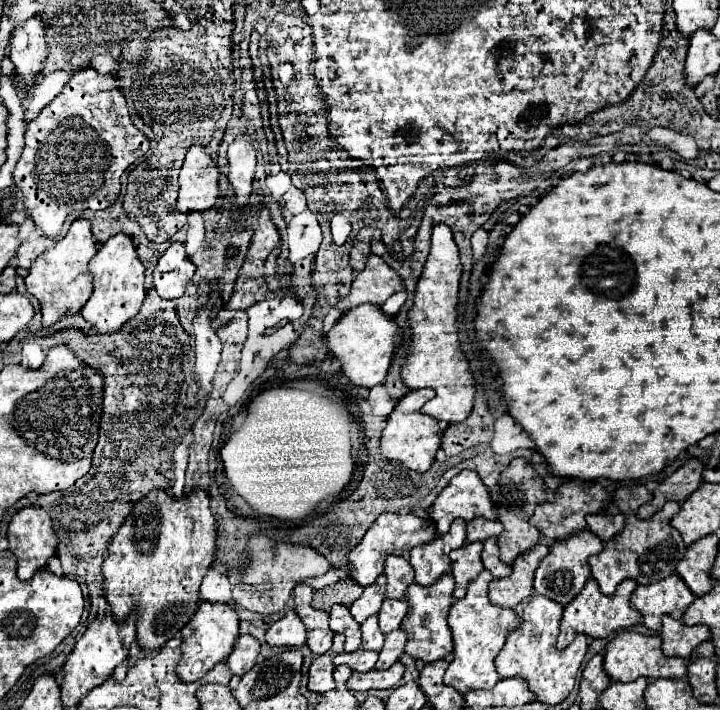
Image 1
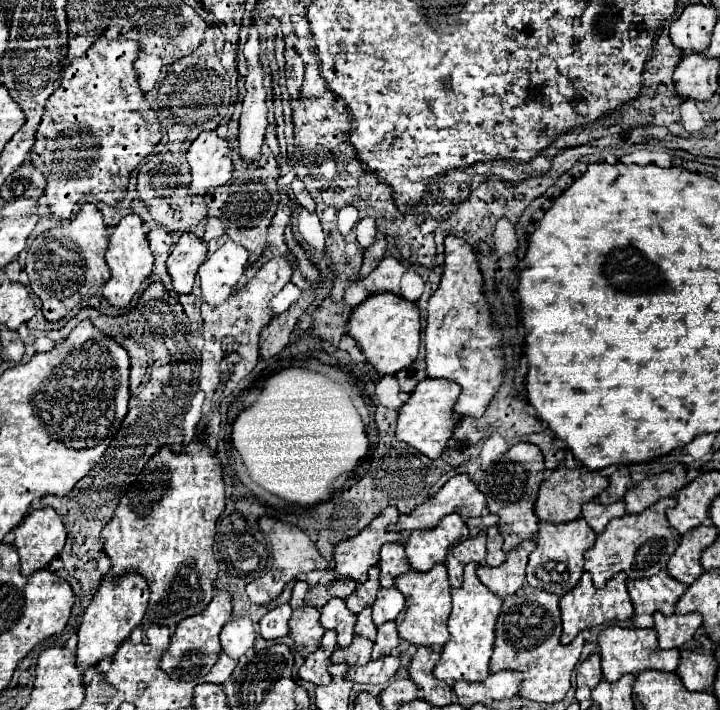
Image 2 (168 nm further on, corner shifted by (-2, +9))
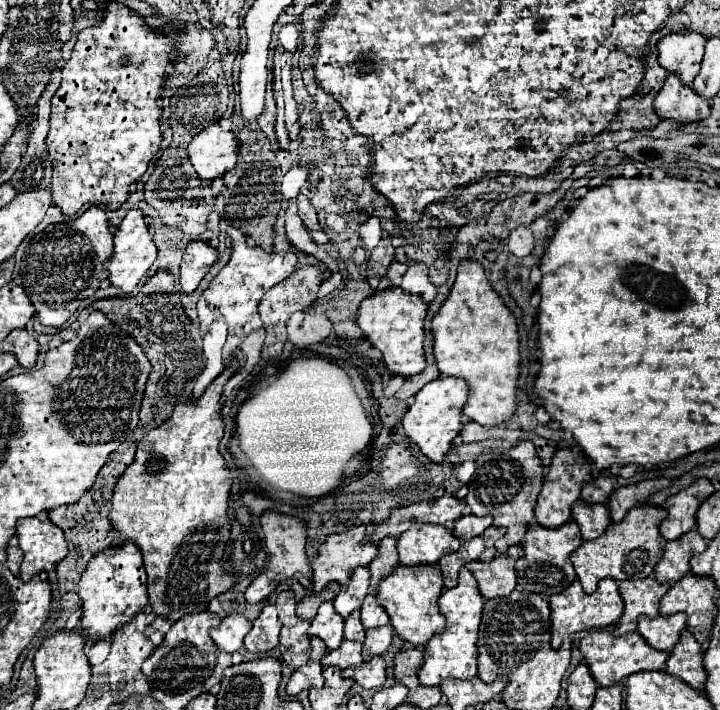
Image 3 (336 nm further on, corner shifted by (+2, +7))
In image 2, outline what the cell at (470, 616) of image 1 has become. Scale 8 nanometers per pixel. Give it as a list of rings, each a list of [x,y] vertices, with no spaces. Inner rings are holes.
[[[466,564],[464,584],[460,588],[452,590],[454,608],[452,608],[452,614],[450,614],[450,620],[448,620],[450,640],[444,644],[440,660],[432,670],[432,674],[438,680],[450,682],[450,684],[456,682],[456,680],[480,682],[480,680],[486,680],[488,674],[490,674],[488,660],[492,656],[494,626],[496,626],[496,616],[500,614],[502,600],[476,578],[476,566],[478,564]]]

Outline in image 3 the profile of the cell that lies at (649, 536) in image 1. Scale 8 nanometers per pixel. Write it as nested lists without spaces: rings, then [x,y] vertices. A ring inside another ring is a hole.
[[[636,506],[628,512],[628,516],[618,522],[610,524],[606,532],[590,542],[582,542],[580,548],[570,556],[576,576],[582,582],[584,592],[592,594],[602,578],[614,578],[614,580],[638,580],[638,578],[650,578],[654,576],[654,566],[660,560],[664,546],[660,538],[658,524],[666,518],[666,510],[662,506]]]

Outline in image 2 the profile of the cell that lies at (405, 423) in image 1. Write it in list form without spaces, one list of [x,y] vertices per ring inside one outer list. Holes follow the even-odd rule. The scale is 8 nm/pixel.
[[[424,378],[422,382],[418,382],[418,386],[414,388],[414,392],[410,394],[408,402],[400,408],[398,414],[398,424],[396,424],[396,436],[418,448],[424,456],[436,460],[448,440],[452,438],[452,432],[456,428],[456,420],[454,420],[454,402],[460,394],[460,386],[452,380],[444,380],[444,378]]]

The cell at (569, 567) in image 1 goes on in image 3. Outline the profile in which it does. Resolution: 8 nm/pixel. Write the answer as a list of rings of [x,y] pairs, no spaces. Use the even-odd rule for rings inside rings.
[[[574,520],[558,526],[558,528],[544,528],[540,524],[530,524],[528,532],[522,540],[522,546],[526,550],[526,554],[522,558],[516,560],[516,574],[518,574],[518,586],[524,592],[536,592],[542,596],[554,596],[560,594],[562,590],[566,590],[576,574],[574,574],[574,566],[570,562],[570,554],[582,544],[582,534],[580,528]]]

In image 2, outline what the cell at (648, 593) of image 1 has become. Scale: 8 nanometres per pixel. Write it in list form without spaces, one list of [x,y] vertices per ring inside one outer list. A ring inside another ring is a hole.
[[[666,570],[650,578],[628,580],[628,594],[634,604],[634,626],[636,628],[652,628],[654,612],[662,612],[664,616],[674,614],[674,604],[684,594],[688,586],[668,576]]]

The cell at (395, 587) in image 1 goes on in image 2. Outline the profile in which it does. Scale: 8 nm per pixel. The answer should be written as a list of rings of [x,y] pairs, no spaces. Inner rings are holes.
[[[400,542],[384,544],[384,548],[380,552],[378,568],[380,568],[380,586],[392,588],[394,578],[398,574],[408,572],[408,568],[410,568],[410,562],[408,562],[408,558],[404,554],[404,546]]]

